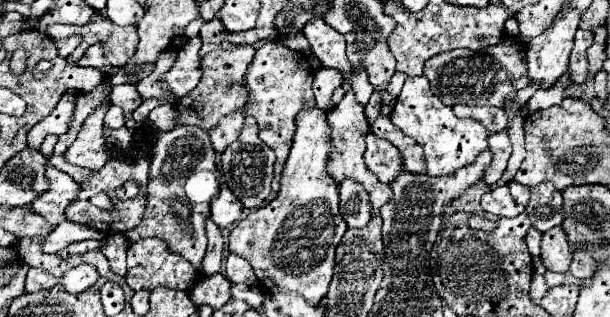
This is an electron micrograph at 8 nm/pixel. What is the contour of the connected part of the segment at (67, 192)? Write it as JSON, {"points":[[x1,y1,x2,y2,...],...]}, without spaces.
{"points":[[50,162,46,166,46,180,48,190,34,200,34,210,58,226,64,218,64,208,76,198,78,184,72,180,72,176,54,168]]}

